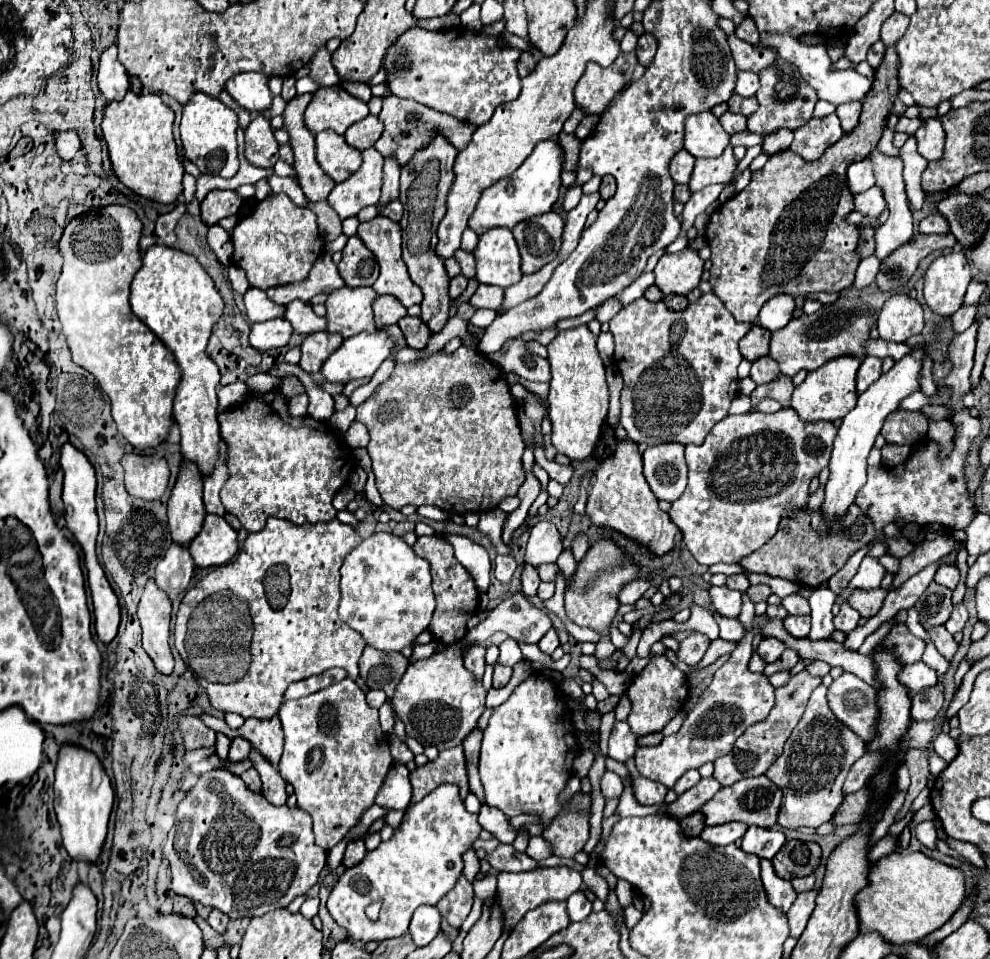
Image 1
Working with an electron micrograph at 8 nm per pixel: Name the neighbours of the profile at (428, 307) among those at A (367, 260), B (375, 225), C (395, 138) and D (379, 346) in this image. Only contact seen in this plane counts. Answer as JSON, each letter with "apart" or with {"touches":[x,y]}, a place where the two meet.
{"A":"apart","B":{"touches":[406,265]},"C":{"touches":[428,143]},"D":"apart"}

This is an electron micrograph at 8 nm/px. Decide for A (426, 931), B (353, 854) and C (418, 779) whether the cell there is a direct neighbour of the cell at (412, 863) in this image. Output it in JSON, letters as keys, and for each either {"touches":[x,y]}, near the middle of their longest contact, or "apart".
{"A":{"touches":[426,904]},"B":{"touches":[357,862]},"C":{"touches":[439,785]}}

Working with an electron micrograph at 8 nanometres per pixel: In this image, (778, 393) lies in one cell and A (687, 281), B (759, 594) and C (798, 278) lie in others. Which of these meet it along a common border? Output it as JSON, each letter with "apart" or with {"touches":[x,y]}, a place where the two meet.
{"A":"apart","B":"apart","C":"apart"}

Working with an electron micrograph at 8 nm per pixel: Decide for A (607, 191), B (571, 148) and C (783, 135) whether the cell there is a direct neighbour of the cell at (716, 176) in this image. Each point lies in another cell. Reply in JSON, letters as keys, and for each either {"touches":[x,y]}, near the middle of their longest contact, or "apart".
{"A":"apart","B":"apart","C":"apart"}

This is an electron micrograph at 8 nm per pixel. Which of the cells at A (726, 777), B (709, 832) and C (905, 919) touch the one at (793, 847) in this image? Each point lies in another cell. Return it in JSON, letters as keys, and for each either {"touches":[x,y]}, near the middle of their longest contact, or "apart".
{"A":"apart","B":"apart","C":"apart"}

